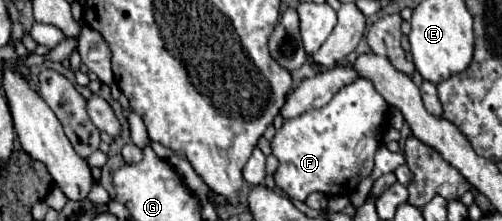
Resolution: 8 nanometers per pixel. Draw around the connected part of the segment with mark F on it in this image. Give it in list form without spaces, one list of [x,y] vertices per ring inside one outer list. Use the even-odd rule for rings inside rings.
[[[357,79],[343,87],[325,107],[287,119],[271,139],[273,155],[279,159],[277,187],[291,199],[305,201],[309,193],[353,195],[359,181],[373,171],[373,157],[385,133],[389,105],[369,79]]]

